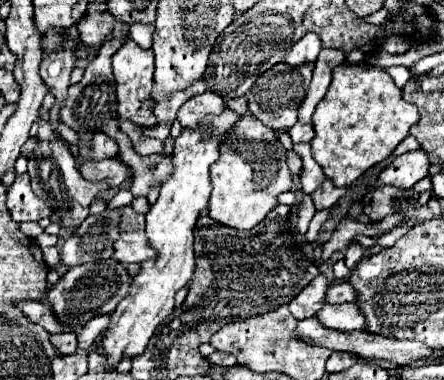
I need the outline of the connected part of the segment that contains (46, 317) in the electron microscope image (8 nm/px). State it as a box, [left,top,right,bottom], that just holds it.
[18,300,68,334]

